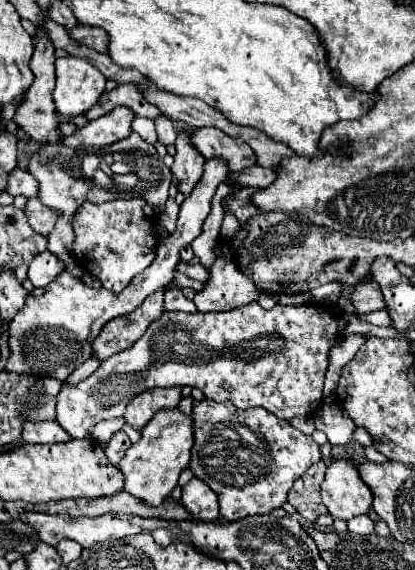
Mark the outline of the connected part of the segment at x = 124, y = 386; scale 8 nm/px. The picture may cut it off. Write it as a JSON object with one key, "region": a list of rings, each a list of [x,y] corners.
{"region":[[[258,302],[234,308],[230,312],[164,312],[154,320],[146,334],[130,348],[106,358],[100,368],[80,380],[78,384],[64,384],[58,392],[56,422],[72,438],[88,438],[100,420],[120,418],[126,404],[150,388],[190,386],[200,388],[206,398],[216,402],[232,402],[236,408],[264,406],[278,418],[290,420],[294,416],[308,416],[322,404],[322,384],[328,368],[328,350],[338,340],[338,316],[324,306],[282,306],[276,304],[264,310]]]}

